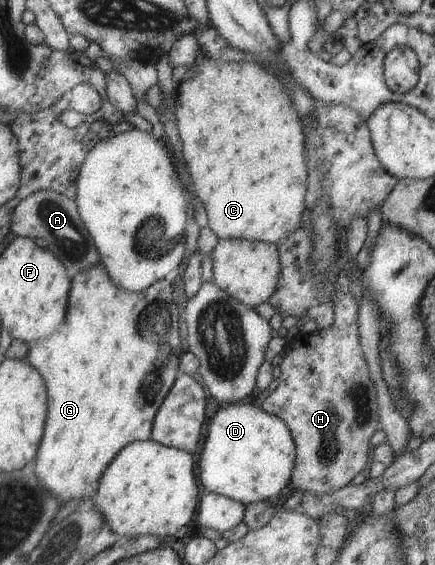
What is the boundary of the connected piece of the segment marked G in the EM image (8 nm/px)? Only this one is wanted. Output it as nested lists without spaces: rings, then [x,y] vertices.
[[[98,262],[89,266],[86,270],[76,273],[76,276],[71,278],[71,289],[69,292],[68,312],[64,318],[64,324],[60,328],[60,332],[56,332],[54,336],[46,338],[46,340],[32,341],[29,346],[29,351],[26,360],[32,367],[40,371],[40,374],[46,380],[47,397],[48,397],[48,412],[45,426],[45,433],[37,452],[37,458],[34,460],[34,470],[42,487],[46,491],[50,491],[64,506],[69,500],[75,499],[83,502],[84,498],[92,498],[99,487],[101,474],[107,469],[108,464],[112,459],[126,446],[134,441],[145,441],[150,439],[154,417],[170,392],[174,381],[180,373],[179,366],[181,361],[181,343],[184,330],[178,330],[178,326],[174,326],[172,320],[176,320],[176,316],[182,316],[181,312],[176,312],[178,308],[177,300],[174,300],[175,288],[172,284],[172,277],[157,280],[143,291],[134,292],[126,290],[118,286],[108,274],[106,267]]]

